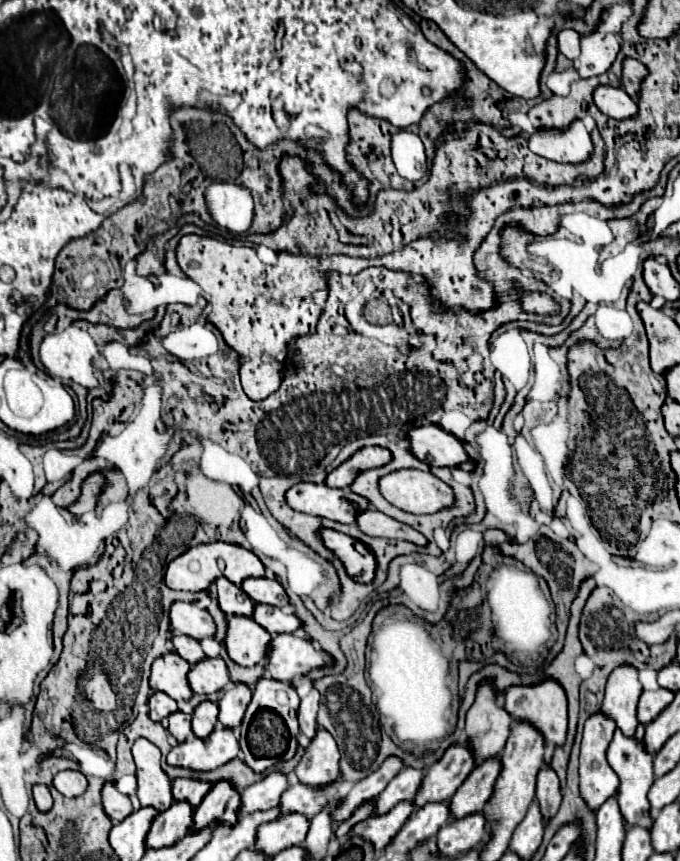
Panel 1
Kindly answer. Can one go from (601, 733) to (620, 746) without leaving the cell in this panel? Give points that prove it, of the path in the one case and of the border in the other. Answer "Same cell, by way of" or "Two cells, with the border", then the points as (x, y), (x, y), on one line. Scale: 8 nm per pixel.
Two cells, with the border (617, 727), (606, 752), (607, 761), (619, 778), (617, 795)

